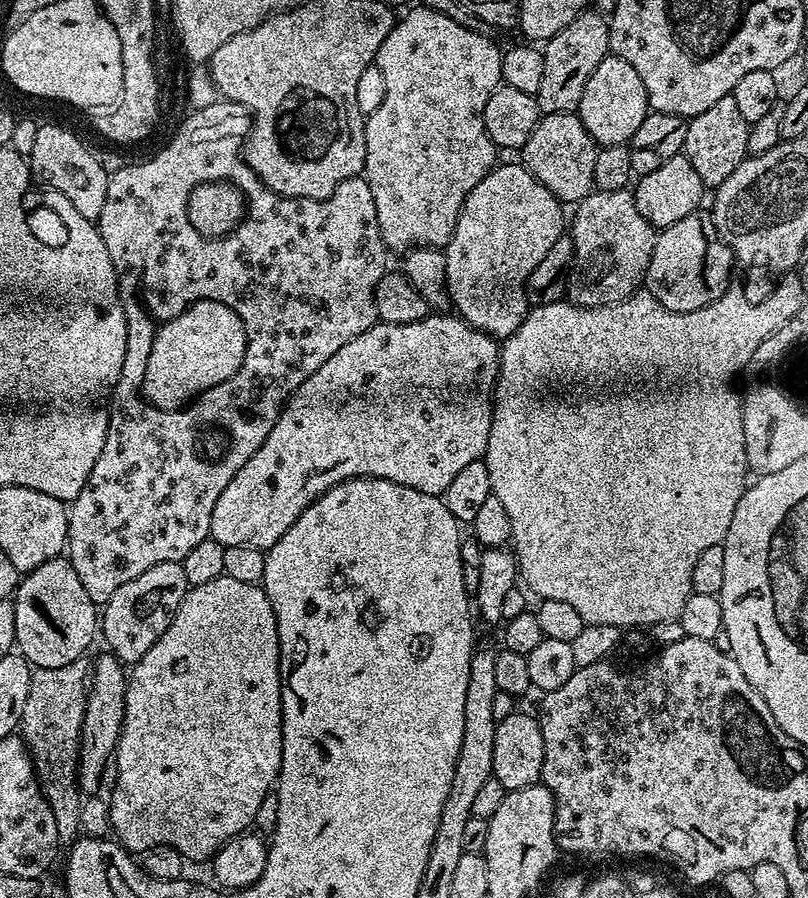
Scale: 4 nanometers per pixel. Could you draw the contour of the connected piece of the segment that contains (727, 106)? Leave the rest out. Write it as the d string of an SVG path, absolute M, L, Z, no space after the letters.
M732 95L714 102L710 110L702 110L702 114L691 117L687 125L682 155L690 162L690 166L694 166L694 170L698 170L698 178L702 178L705 186L715 190L722 182L726 182L726 178L730 178L730 174L734 174L734 170L738 170L740 163L748 156L750 126L746 118L742 118Z

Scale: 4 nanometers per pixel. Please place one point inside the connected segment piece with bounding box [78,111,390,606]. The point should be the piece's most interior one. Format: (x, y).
(302, 274)

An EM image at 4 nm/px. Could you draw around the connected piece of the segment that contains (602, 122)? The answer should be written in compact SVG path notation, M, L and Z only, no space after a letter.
M610 54L602 58L594 74L590 74L590 82L586 82L586 90L582 90L578 115L582 126L586 126L597 145L611 146L627 145L634 130L638 130L638 126L642 126L642 122L648 117L649 111L646 86L642 86L642 78L638 78L634 66Z

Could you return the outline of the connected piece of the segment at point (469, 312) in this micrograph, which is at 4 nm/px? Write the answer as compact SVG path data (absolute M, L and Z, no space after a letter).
M523 163L504 164L493 167L466 198L460 211L454 234L443 249L446 262L446 283L448 283L451 307L472 328L477 328L493 338L506 338L522 326L529 310L528 279L534 274L538 262L549 252L550 246L565 235L566 216L562 202L534 174L530 174Z

